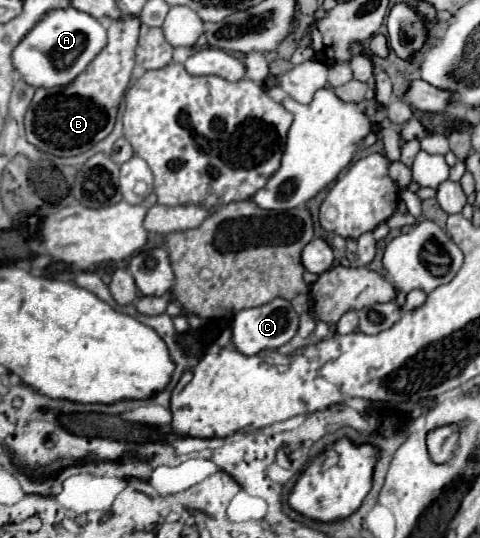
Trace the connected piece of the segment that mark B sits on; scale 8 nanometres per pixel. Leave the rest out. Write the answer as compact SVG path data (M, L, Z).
M125 16L125 20L113 20L107 32L107 46L73 82L67 86L37 88L25 114L25 134L29 144L43 154L69 158L87 152L111 134L121 98L129 86L131 70L135 66L139 26L139 18L133 16Z

